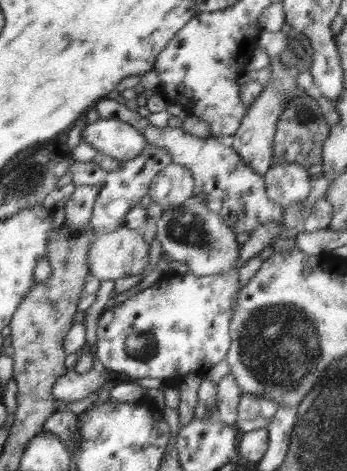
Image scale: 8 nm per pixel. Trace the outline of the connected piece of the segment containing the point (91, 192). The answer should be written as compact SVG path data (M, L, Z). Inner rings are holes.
M77 185L67 203L65 204L65 223L71 233L81 231L89 219L97 198L98 190L93 185Z

